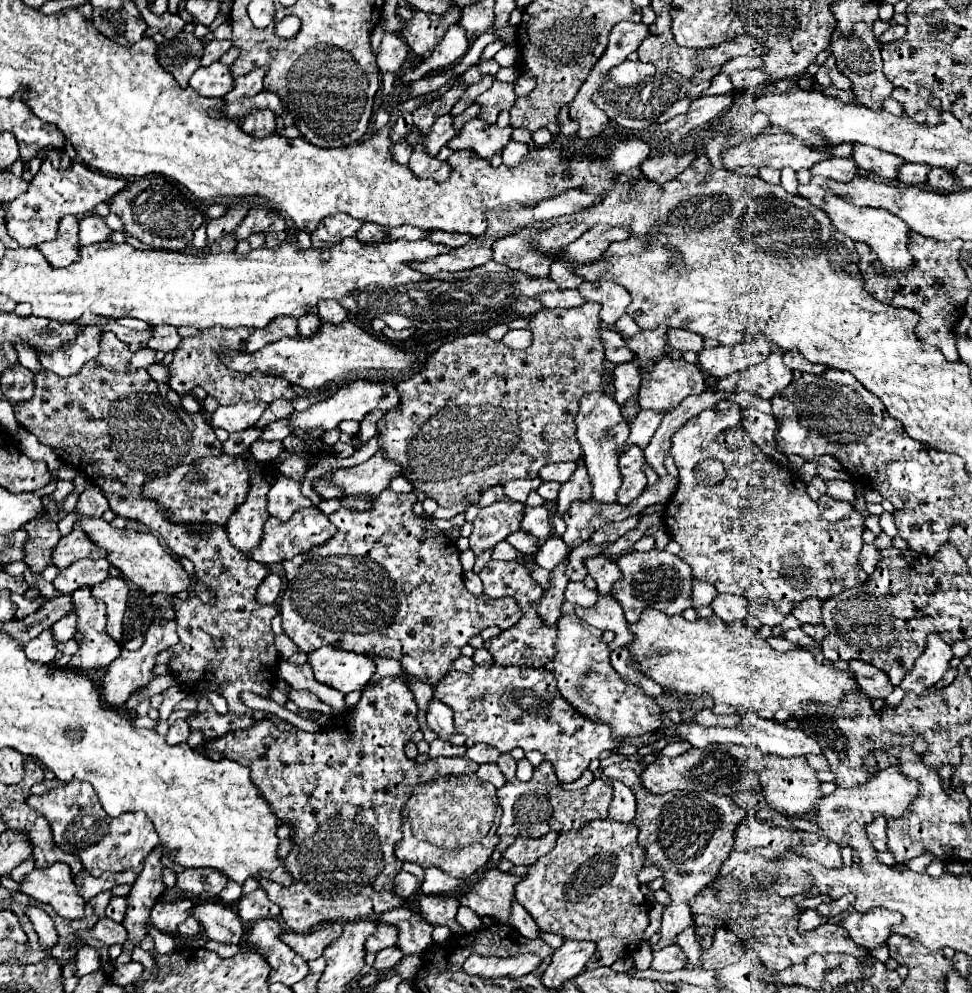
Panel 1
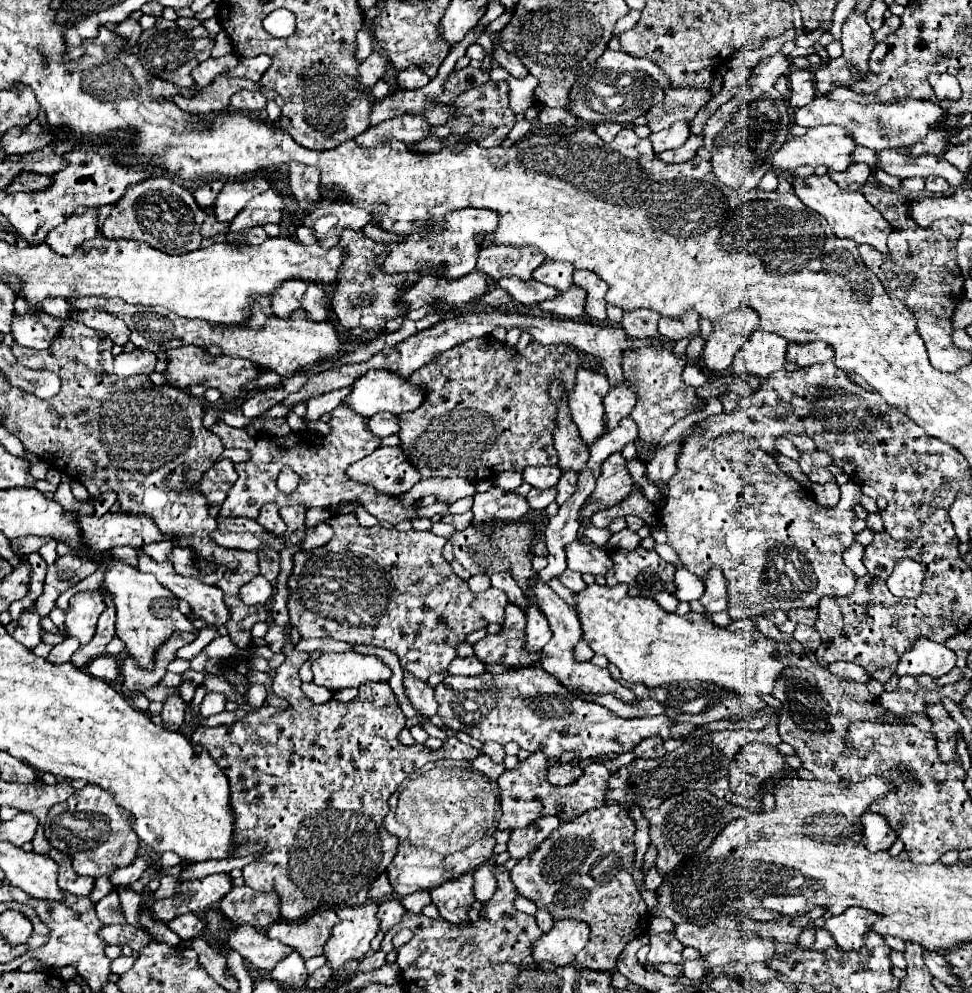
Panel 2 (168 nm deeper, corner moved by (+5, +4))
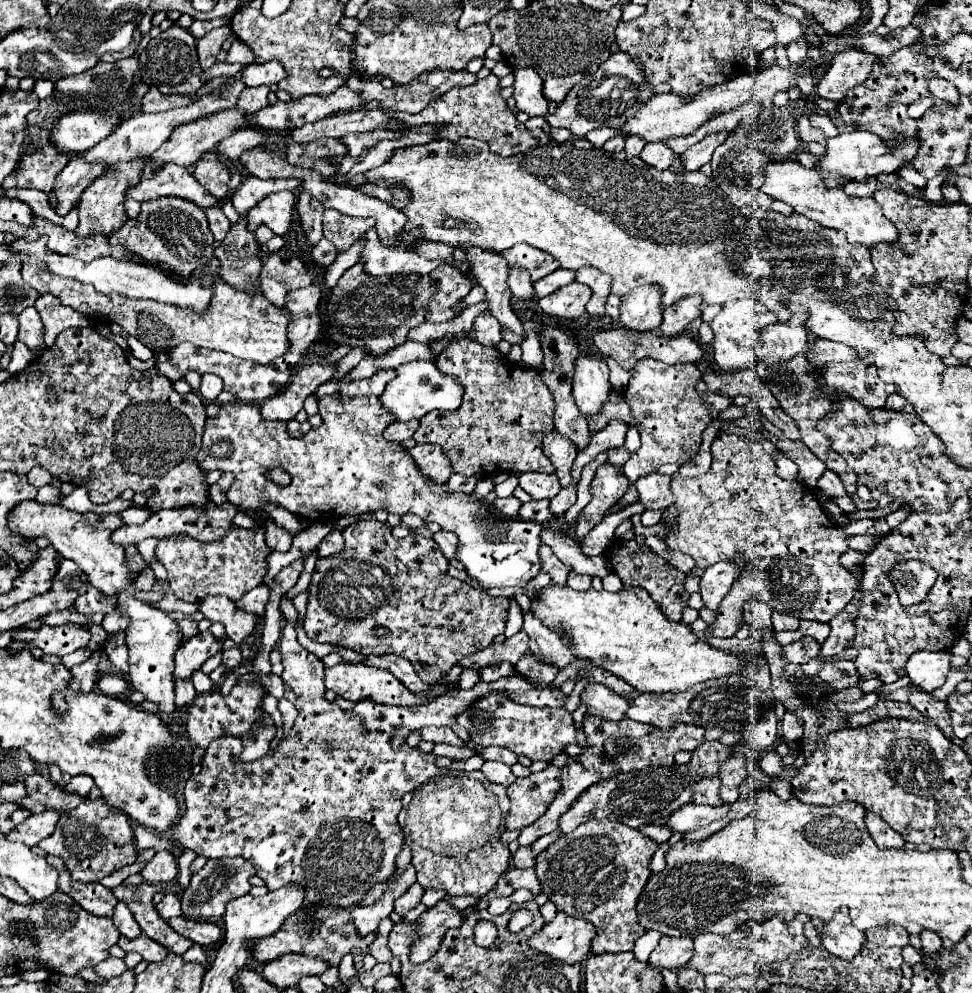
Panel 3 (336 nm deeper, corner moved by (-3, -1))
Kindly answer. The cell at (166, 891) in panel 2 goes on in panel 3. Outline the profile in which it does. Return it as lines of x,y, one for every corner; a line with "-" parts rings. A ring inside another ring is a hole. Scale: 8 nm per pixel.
165,894
165,898
157,904
157,912
163,920
179,916
179,896
177,894

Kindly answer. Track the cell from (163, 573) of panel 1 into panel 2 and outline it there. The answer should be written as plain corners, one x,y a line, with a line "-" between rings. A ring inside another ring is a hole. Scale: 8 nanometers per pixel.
139,549
139,571
153,573
165,589
177,595
177,599
185,599
191,605
193,613
205,623
219,627
229,621
231,615
229,609
225,609
223,605
223,593
219,587
209,587
197,577
175,575
173,565
169,561
157,563
151,557
147,557
141,549

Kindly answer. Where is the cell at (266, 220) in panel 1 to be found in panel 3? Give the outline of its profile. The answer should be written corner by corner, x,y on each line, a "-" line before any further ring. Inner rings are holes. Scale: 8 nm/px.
289,190
269,194
263,198
257,206
253,206
247,214
247,230
255,232
261,224
271,228
277,236
283,236
293,218
293,206
295,206
295,194

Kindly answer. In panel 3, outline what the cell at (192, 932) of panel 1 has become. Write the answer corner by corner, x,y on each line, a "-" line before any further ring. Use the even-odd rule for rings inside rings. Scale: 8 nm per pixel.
183,916
171,918
167,922
177,934
181,934
181,936
185,936
185,938
193,940
195,944
201,944
201,946
215,944
221,936
221,926
215,922
195,922
195,920
187,920

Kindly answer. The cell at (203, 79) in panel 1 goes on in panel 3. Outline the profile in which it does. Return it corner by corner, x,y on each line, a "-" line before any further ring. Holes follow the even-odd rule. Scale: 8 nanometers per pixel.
217,62
209,70
203,72
203,80
211,80
215,76
235,76
243,66
241,64
229,64
229,62

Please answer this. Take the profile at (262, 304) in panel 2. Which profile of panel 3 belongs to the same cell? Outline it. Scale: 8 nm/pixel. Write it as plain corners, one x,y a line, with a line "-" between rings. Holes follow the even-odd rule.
241,216
241,222
237,226
231,226
231,230
223,238
223,242
215,248
215,256
221,262
219,276
229,286
237,286
239,290
243,290
247,294
263,294
259,284
257,284
257,276
259,276
259,270
261,270
261,256
259,256
261,244
255,240
255,234
245,228
245,222
247,222
247,216

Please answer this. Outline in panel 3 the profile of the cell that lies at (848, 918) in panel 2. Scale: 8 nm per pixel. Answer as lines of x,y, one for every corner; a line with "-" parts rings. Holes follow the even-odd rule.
841,908
833,916
833,920
823,926
823,948
833,956
853,960
853,956
857,956
863,944
865,934
851,924
847,908

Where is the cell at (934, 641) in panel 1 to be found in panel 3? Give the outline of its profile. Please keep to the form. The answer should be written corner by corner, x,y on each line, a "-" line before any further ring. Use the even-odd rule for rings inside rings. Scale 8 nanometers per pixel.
919,650
907,660
905,672
907,672
907,676
911,678
911,682
915,686
919,686
923,692
931,692
931,690
943,686
943,684
939,684
943,674
939,674
939,672
933,674
933,670
943,670
943,672
949,674
951,656
953,656
951,650
941,650
941,652

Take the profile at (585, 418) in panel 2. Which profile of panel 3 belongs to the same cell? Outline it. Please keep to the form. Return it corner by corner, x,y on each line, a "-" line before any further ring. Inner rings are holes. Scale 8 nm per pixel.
581,356
575,362
573,396
587,422
597,416
611,396
609,366
603,360

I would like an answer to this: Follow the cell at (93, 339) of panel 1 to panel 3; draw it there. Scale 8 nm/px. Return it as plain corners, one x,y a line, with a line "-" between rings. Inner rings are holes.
31,306
25,308
19,314
19,340
29,346
33,352
39,352
45,348
43,340
43,322
39,318
39,312

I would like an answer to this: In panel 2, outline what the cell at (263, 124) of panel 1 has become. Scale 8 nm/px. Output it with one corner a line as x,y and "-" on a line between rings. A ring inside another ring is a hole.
243,89
243,91
237,91
233,97
231,97
231,107
235,111
255,111
255,109
263,109
267,103
267,99
263,97
261,91
249,91
249,89

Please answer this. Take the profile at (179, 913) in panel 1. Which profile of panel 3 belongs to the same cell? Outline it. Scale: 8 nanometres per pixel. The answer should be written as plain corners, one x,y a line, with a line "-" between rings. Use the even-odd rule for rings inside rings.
217,858
217,860
207,860
207,864
193,874
189,888
181,894
181,916
185,918
221,918
225,914
225,906
229,900
245,896
251,888
249,876
255,874
253,864
243,858

